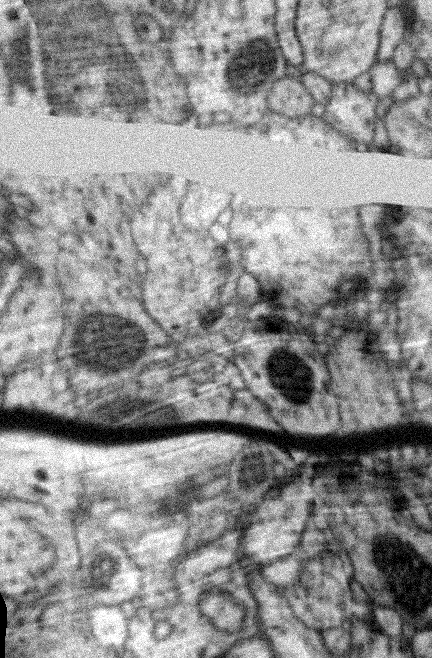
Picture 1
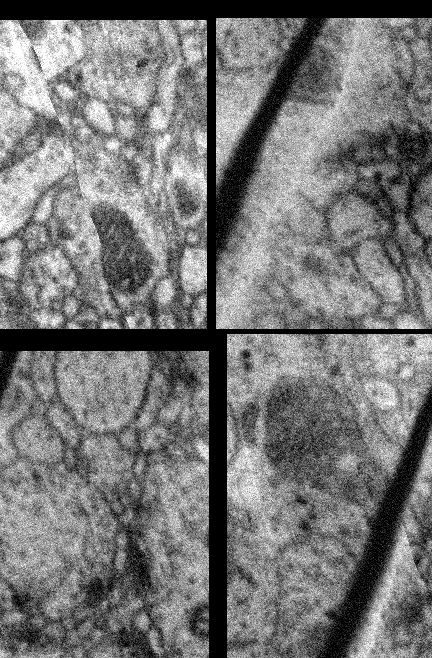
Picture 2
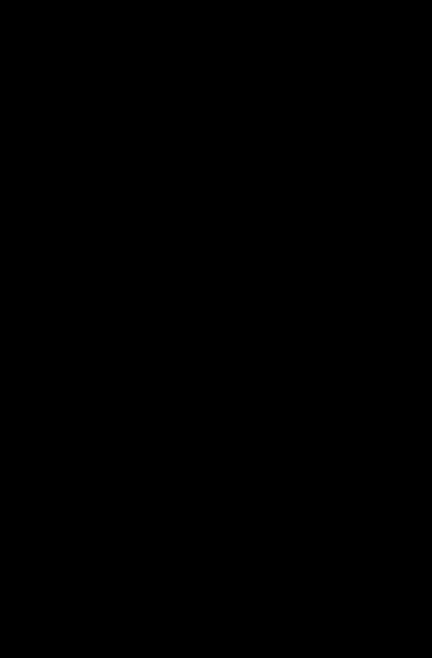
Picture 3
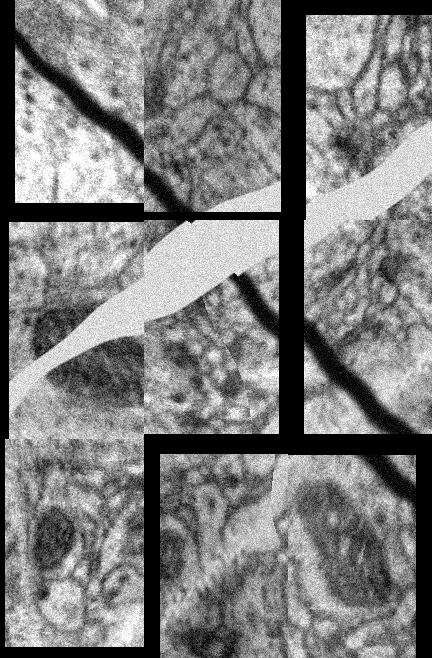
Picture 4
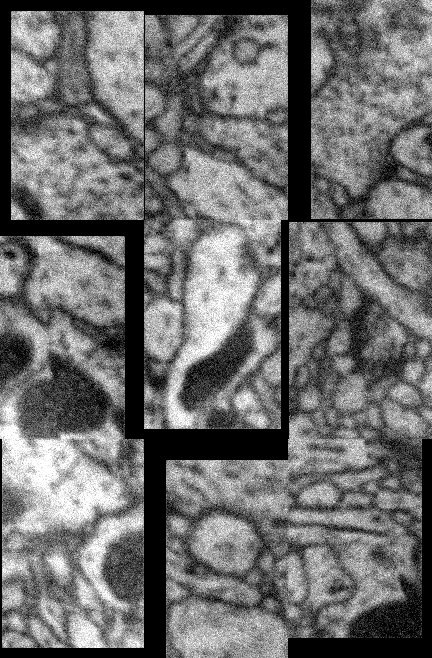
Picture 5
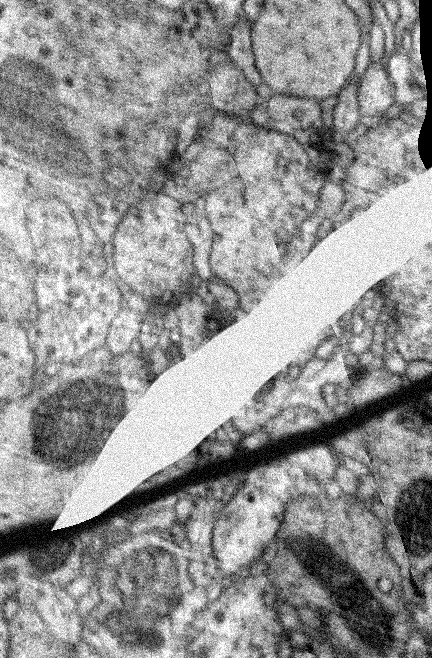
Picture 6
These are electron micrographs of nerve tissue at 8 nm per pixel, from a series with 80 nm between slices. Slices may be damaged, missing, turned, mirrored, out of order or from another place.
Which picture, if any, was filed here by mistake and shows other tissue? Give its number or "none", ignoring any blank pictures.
5

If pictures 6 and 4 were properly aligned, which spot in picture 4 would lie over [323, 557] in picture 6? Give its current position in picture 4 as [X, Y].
[322, 501]

